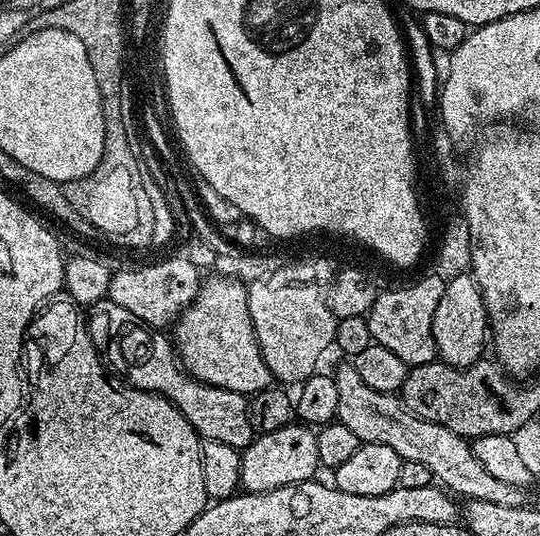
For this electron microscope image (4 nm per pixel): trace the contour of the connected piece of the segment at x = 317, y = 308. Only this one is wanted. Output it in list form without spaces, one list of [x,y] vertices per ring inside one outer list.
[[[315,258],[312,262],[295,262],[292,266],[280,265],[279,270],[270,274],[268,278],[253,280],[247,286],[249,316],[253,320],[255,335],[272,379],[278,380],[280,383],[301,384],[316,373],[318,366],[315,365],[322,360],[323,353],[327,349],[329,351],[332,349],[337,319],[331,311],[327,295],[331,283],[335,281],[336,273],[336,267],[331,267],[329,259]]]

